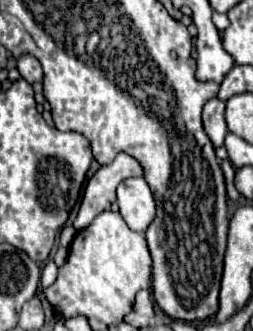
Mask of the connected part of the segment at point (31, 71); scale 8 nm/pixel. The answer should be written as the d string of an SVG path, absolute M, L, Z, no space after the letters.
M22 56L22 58L18 60L18 72L20 72L22 78L24 78L26 82L30 82L30 84L42 82L42 76L44 76L40 62L38 62L36 58L32 58L32 56Z

